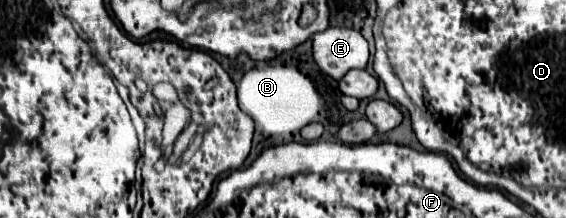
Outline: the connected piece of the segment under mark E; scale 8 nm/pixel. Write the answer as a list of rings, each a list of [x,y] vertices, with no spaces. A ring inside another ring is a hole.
[[[328,28],[314,36],[314,60],[334,80],[352,68],[366,68],[368,56],[368,42],[358,30]]]

